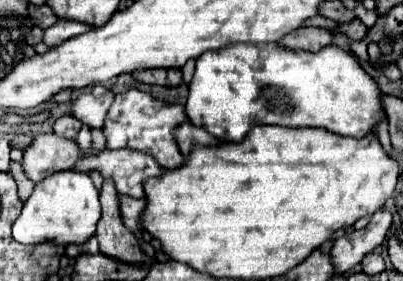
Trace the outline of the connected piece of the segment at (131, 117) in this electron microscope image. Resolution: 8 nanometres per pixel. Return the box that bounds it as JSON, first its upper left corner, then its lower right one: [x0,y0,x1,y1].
[103,90,187,170]

